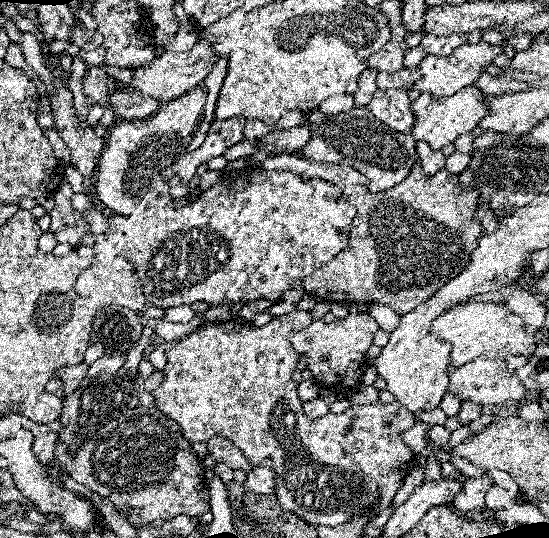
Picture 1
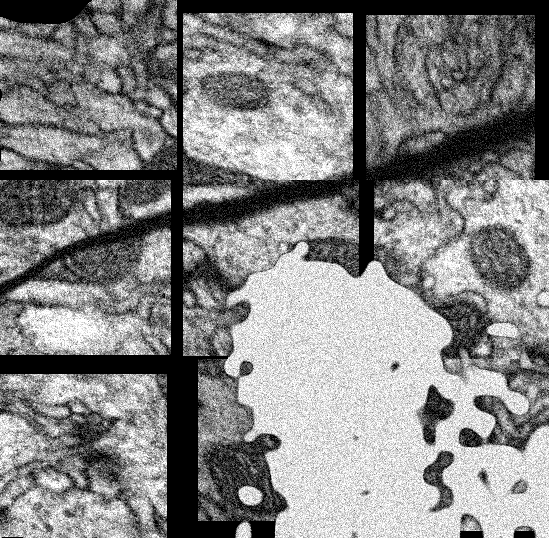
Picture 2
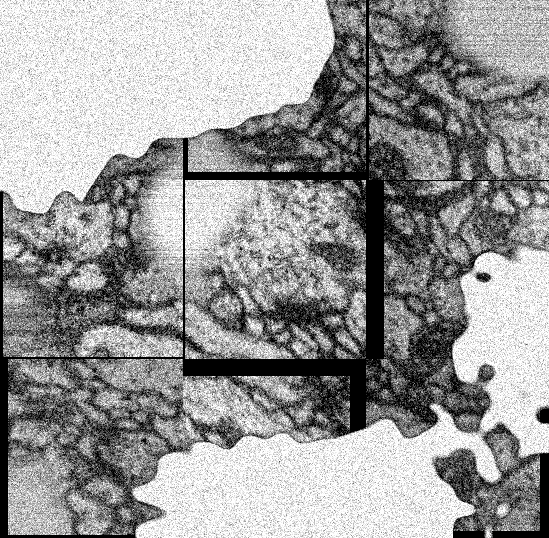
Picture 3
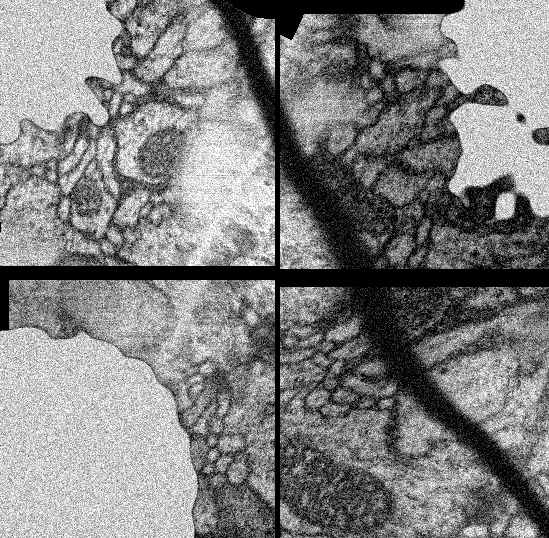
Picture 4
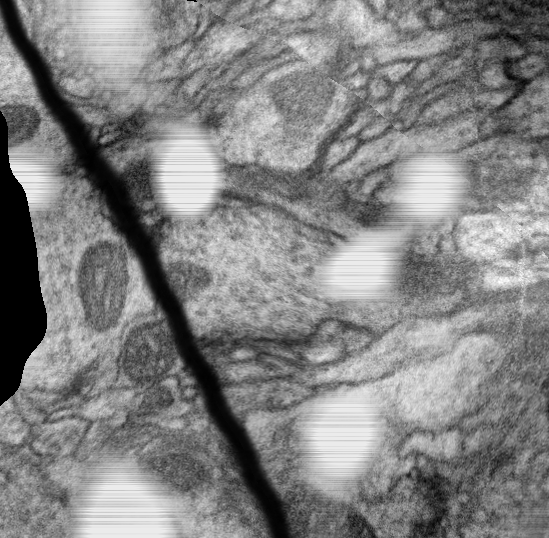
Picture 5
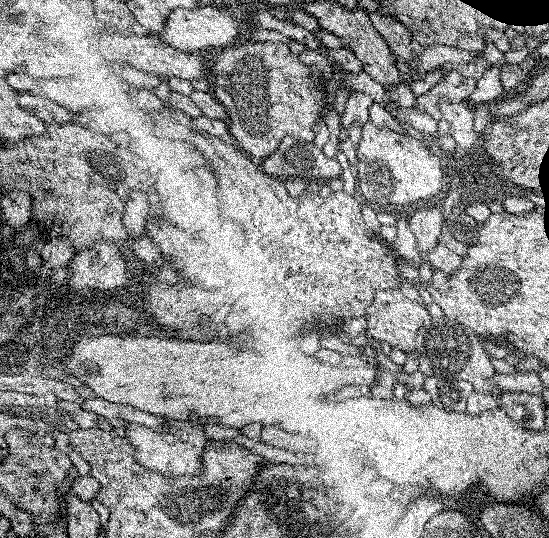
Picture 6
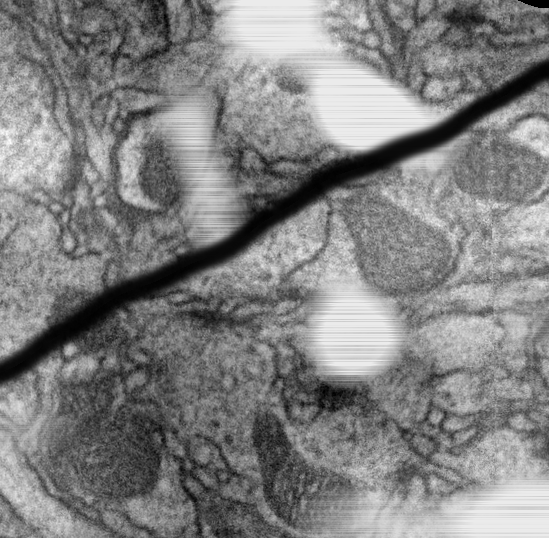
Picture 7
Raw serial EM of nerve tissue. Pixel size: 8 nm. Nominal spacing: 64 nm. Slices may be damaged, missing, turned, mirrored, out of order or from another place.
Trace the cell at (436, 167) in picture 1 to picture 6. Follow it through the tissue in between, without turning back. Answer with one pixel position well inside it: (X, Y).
(201, 263)

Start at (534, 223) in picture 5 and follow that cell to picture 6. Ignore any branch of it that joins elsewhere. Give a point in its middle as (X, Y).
(17, 209)

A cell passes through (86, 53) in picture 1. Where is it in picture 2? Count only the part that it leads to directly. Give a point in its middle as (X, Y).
(435, 68)

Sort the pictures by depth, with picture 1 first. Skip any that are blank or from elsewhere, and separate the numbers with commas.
1, 7, 2, 4, 5, 3, 6

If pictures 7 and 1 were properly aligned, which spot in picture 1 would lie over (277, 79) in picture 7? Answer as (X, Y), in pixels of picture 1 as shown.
(278, 42)

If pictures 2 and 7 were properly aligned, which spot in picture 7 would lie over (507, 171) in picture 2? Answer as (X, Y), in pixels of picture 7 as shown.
(21, 211)

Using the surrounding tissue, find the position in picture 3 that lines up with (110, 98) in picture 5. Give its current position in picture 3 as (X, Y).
(443, 65)

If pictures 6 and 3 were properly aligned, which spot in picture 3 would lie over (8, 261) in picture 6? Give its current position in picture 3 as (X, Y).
(14, 274)

